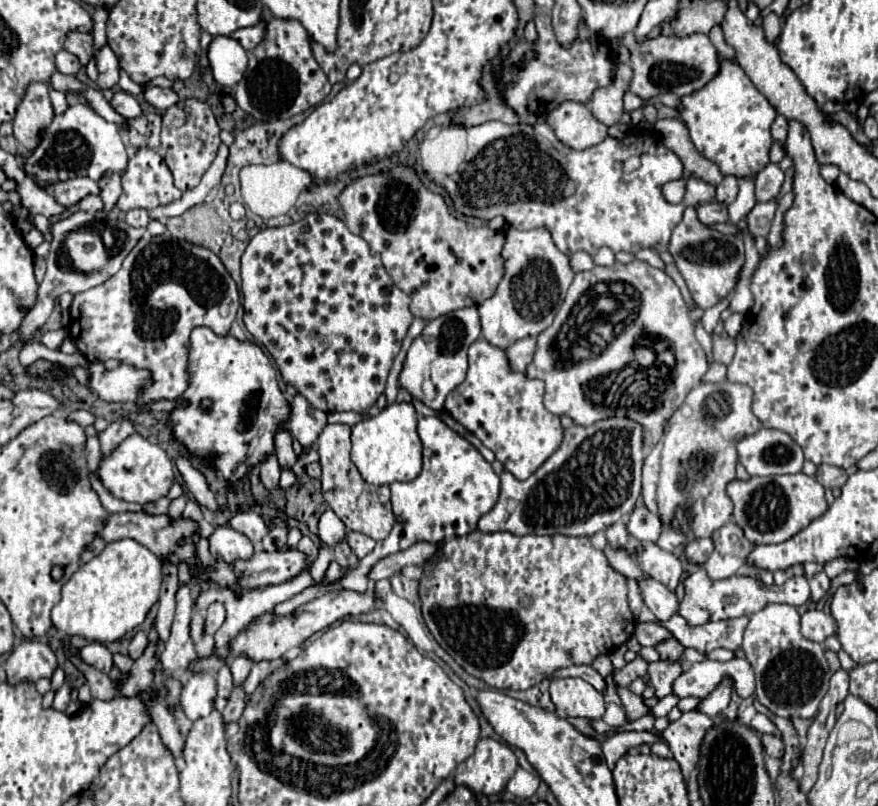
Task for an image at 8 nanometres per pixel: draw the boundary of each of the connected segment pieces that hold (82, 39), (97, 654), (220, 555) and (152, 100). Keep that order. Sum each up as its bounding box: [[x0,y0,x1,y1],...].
[[65,32,93,66],[79,642,113,674],[209,526,255,560],[143,84,179,112]]

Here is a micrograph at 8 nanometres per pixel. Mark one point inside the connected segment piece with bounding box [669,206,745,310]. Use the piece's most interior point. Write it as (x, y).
(709, 261)

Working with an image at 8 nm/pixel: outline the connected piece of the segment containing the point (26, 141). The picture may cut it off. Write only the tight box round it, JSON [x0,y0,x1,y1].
[13,82,53,152]

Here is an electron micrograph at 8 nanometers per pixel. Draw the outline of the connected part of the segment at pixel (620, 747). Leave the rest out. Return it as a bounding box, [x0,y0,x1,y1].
[603,732,659,770]

